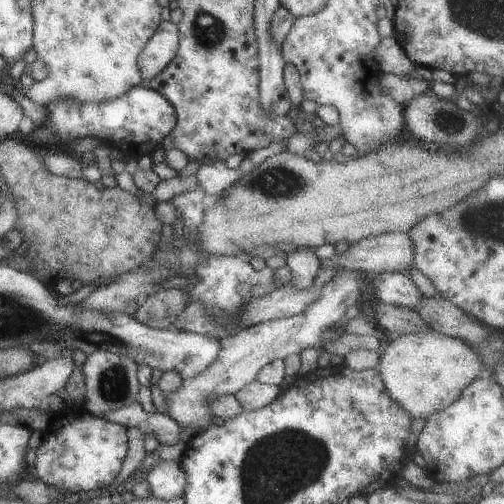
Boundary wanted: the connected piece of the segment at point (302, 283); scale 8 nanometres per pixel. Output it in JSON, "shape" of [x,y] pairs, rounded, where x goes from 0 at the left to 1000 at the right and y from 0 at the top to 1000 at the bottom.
{"shape":[[[611,486],[583,488],[583,496],[569,504],[565,516],[579,536],[577,558],[589,573],[621,569],[621,552],[639,520],[629,510],[623,490]]]}

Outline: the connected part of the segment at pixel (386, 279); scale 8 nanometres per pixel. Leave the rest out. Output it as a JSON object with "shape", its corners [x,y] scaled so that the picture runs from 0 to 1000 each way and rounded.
{"shape":[[[762,538],[758,544],[734,550],[742,563],[744,585],[760,601],[784,603],[821,613],[841,587],[821,565],[810,544]]]}

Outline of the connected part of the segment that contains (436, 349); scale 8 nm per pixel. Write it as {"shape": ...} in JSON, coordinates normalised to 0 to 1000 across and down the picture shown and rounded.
{"shape":[[[853,651],[794,665],[772,679],[748,722],[768,780],[819,829],[843,833],[893,806],[921,772],[962,736],[954,702],[915,671],[895,669]]]}

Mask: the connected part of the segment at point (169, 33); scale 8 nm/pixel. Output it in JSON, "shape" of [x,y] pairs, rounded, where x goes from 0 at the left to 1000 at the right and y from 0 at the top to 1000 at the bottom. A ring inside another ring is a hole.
{"shape":[[[317,42],[313,56],[286,89],[272,115],[272,133],[284,159],[306,155],[349,111],[355,89],[351,48]]]}

